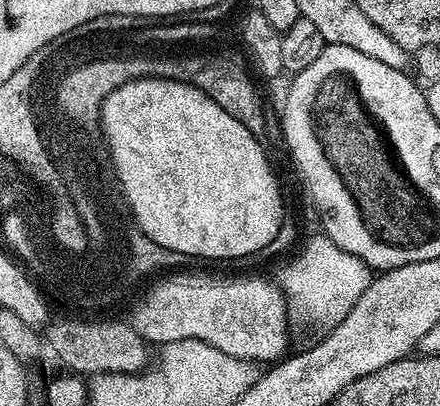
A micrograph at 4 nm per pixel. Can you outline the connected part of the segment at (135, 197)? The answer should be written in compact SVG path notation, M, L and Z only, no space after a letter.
M184 81L175 84L161 84L161 82L148 82L147 85L138 88L131 88L129 92L112 97L106 121L111 129L110 144L112 154L118 161L118 172L120 179L126 183L128 202L134 204L136 219L142 220L142 228L148 229L151 235L160 238L164 243L172 246L182 247L182 252L203 252L210 258L220 256L226 260L232 260L235 256L250 256L258 254L262 247L268 246L276 237L282 222L282 192L278 189L278 180L270 169L270 160L262 149L263 141L254 136L231 114L228 114L224 107L218 106L205 95L201 89L193 87Z

